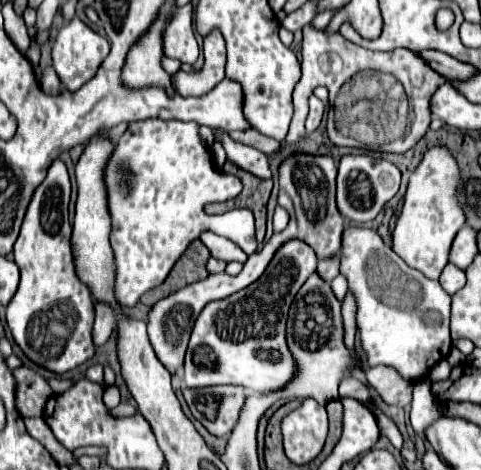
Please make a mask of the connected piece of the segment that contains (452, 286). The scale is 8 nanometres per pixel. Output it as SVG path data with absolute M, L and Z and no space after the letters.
M449 263L449 265L445 265L445 269L443 269L441 277L439 277L439 283L441 283L441 287L449 295L453 295L453 293L457 293L463 287L463 283L465 283L465 271L455 269L455 265Z

